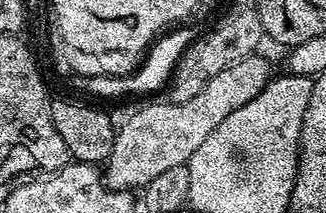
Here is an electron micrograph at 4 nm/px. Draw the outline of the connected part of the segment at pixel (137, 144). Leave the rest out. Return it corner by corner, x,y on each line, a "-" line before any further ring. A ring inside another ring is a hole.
255,52
250,57
224,68
224,72
212,76
212,80
208,80
208,84
204,84
201,92
197,96
192,96
192,100
184,100
184,104
176,104
169,100
154,102
151,106
140,107
123,126
121,123
114,136
110,157
104,163
106,185
111,190
134,192
137,186
138,189
145,188
152,180
156,180
156,176
162,175
167,168
187,165
192,152
196,152
196,148
200,148
200,144
204,144
204,140
208,140
208,135
216,132
216,128
220,128
220,124
224,124
224,120
228,120
228,116
232,116
232,112
236,112
236,108
244,108
244,104
248,104
248,100
256,100
256,96
260,96
262,89
270,83
272,71
270,71
269,64
260,55
261,53

